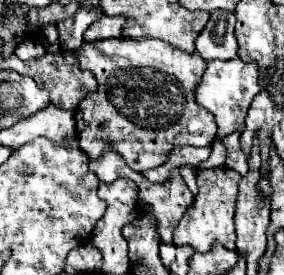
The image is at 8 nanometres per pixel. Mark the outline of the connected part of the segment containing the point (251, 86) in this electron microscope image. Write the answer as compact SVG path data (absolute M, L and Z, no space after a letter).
M233 58L231 62L211 60L211 62L207 62L203 80L195 90L195 102L199 102L199 106L207 108L215 116L215 122L219 128L217 138L225 138L231 132L241 132L245 128L247 110L257 94L259 94L259 84L257 84L255 62L245 64L241 58Z

